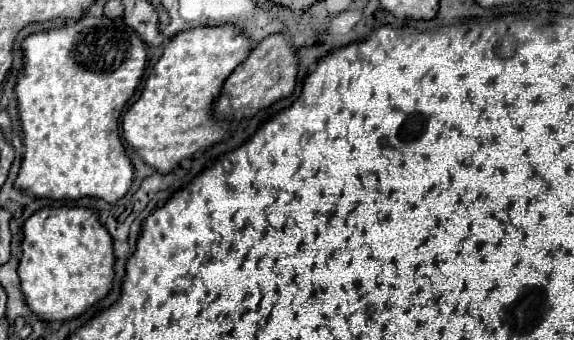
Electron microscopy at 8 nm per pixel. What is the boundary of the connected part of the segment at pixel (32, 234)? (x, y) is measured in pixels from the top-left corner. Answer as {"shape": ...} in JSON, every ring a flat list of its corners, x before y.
{"shape":[[42,208,22,228,22,258,18,264,20,290,28,308,46,322,80,316,102,300,112,286,114,254,108,230,90,208]]}

